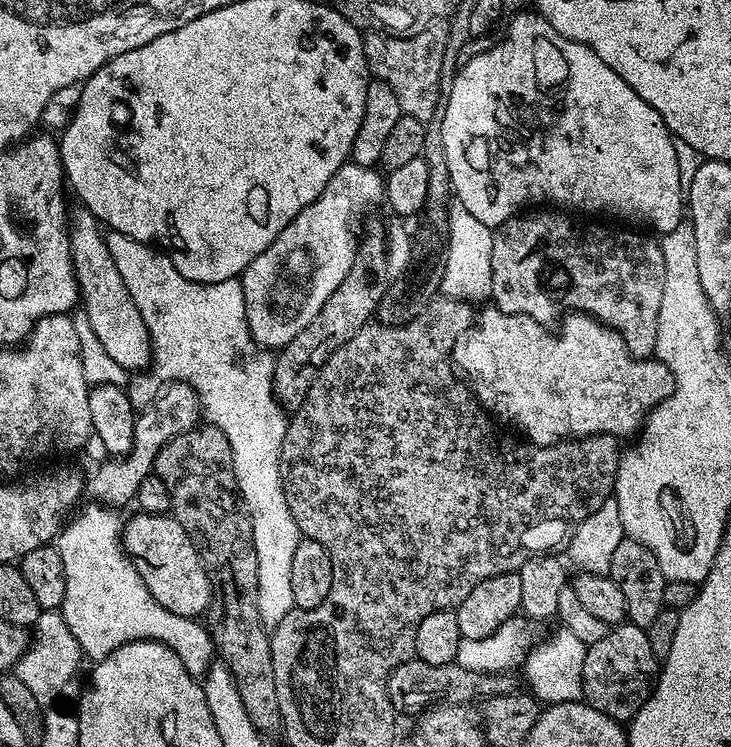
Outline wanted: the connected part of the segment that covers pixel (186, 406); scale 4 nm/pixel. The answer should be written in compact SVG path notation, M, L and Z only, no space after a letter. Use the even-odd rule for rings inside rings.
M181 380L161 383L158 394L154 394L152 401L137 415L136 440L132 449L124 456L109 458L95 465L96 473L86 480L87 495L92 495L93 501L103 502L108 506L130 503L135 498L136 491L143 486L144 479L153 475L160 448L166 446L166 442L178 438L178 434L197 427L201 420L200 399L189 384Z

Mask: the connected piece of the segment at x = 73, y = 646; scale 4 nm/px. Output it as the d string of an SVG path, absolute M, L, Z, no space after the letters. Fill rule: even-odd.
M43 609L32 630L27 651L14 667L14 673L27 685L39 704L53 705L55 696L62 693L75 674L84 655L59 609Z

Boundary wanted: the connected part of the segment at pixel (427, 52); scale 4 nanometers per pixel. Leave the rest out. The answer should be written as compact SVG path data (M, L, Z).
M444 22L432 24L426 30L422 30L422 34L413 36L389 36L387 32L363 33L364 56L368 60L367 71L375 79L386 82L390 90L394 90L403 115L428 122L441 111L440 79L447 36L448 24Z

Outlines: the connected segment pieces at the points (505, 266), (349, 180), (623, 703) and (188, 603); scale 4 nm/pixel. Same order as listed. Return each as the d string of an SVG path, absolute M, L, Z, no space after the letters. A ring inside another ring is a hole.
M544 210L548 212L536 212L533 216L524 216L517 214L512 216L499 225L492 234L492 257L490 266L492 267L492 295L491 303L500 308L506 314L518 314L519 316L529 316L537 320L539 324L552 326L561 318L569 314L583 314L593 316L601 324L612 328L626 342L630 354L637 358L648 358L656 351L658 342L658 310L662 306L662 290L666 282L666 262L662 258L662 250L659 243L651 235L639 236L636 230L620 230L624 232L611 232L608 228L599 228L596 224L588 224L583 228L580 224L575 224L571 220L573 217L568 214L561 214L556 210Z
M351 162L343 164L334 178L330 178L322 194L318 194L318 198L314 198L314 202L310 202L306 210L298 213L288 223L286 230L282 230L282 234L278 234L278 238L274 238L274 242L270 242L270 246L266 246L266 250L262 250L262 254L258 254L254 262L250 262L250 266L246 266L239 281L253 344L268 350L283 350L295 336L306 330L306 326L310 326L310 322L314 322L314 314L318 314L318 310L326 306L326 298L330 298L330 294L334 294L334 290L342 286L346 274L350 274L350 268L354 266L358 251L356 219L359 218L360 211L385 203L385 177L378 173L376 168L358 166Z
M621 622L609 627L606 638L587 645L582 669L583 699L612 720L631 721L647 702L657 679L658 661L654 650L650 650L650 638L636 624Z
M140 512L137 516L127 517L122 528L124 552L132 560L132 565L142 574L142 582L146 582L146 590L154 594L154 599L162 602L170 614L182 614L200 618L207 613L208 604L212 601L212 587L204 561L200 559L200 549L186 534L176 517L151 516L148 512Z

